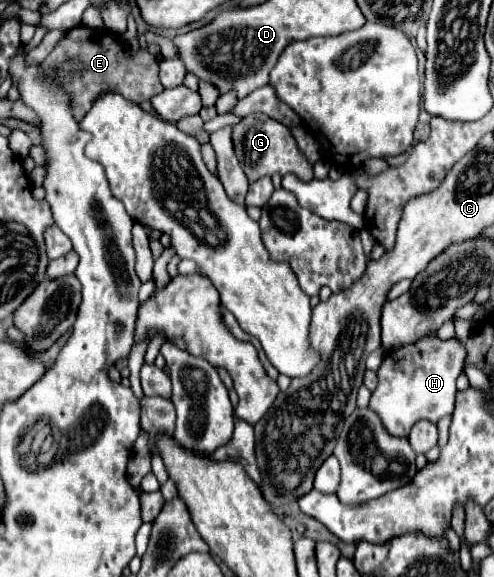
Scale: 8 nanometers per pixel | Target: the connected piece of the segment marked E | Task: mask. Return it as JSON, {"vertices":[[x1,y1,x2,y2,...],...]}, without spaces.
{"vertices":[[84,25,70,29,66,37,56,45,56,49,44,59,44,63,46,67,58,65,58,69,62,69,60,75,72,93,74,115,78,121,84,119,92,103,104,93,114,91,132,103,142,103,164,89,158,79,158,61,146,49,140,49,132,59,128,59,118,35,110,29,88,29]]}

